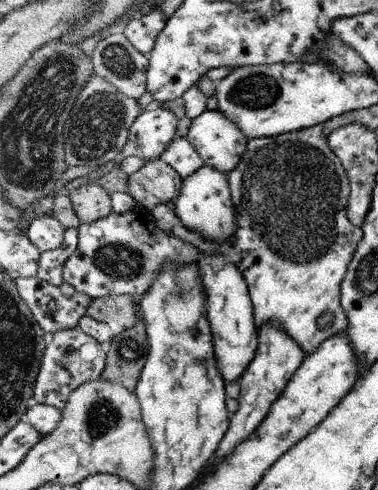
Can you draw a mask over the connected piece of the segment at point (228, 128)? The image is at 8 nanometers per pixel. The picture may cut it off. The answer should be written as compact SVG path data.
M218 109L206 110L198 118L191 120L188 134L185 137L197 150L204 164L210 166L210 168L218 169L218 172L227 174L238 166L248 150L249 139L242 134L242 130L238 130L237 124L228 120L226 115Z

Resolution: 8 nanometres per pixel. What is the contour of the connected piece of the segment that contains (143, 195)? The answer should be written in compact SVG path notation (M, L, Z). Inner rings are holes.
M160 157L145 161L144 166L128 176L129 195L148 213L158 204L174 201L182 188L181 176Z

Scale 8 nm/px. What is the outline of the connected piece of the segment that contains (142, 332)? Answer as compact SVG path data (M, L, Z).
M138 320L132 328L114 337L101 379L117 382L134 390L148 362L149 343L143 320Z

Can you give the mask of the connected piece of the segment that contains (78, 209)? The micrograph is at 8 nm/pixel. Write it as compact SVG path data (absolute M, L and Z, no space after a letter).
M96 183L65 191L81 223L92 224L112 213L111 194Z

